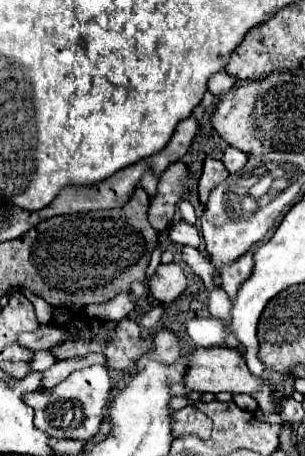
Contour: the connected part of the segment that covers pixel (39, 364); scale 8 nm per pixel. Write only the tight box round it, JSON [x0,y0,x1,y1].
[31,351,59,371]

